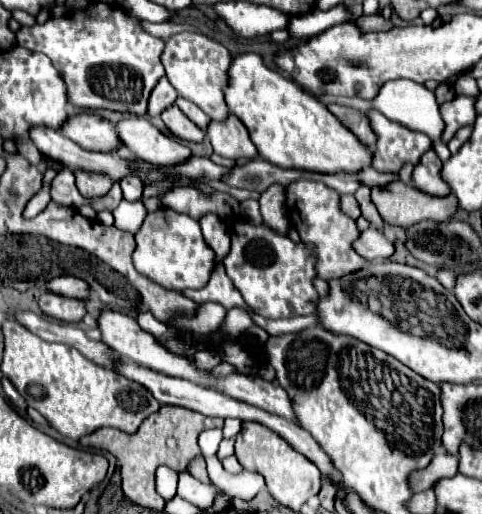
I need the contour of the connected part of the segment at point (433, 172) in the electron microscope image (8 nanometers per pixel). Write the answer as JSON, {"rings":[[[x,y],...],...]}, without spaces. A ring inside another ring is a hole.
{"rings":[[[433,150],[425,152],[421,156],[419,164],[413,168],[413,188],[429,194],[429,196],[447,196],[449,188],[445,188],[445,182],[439,176],[441,170],[441,160]]]}

